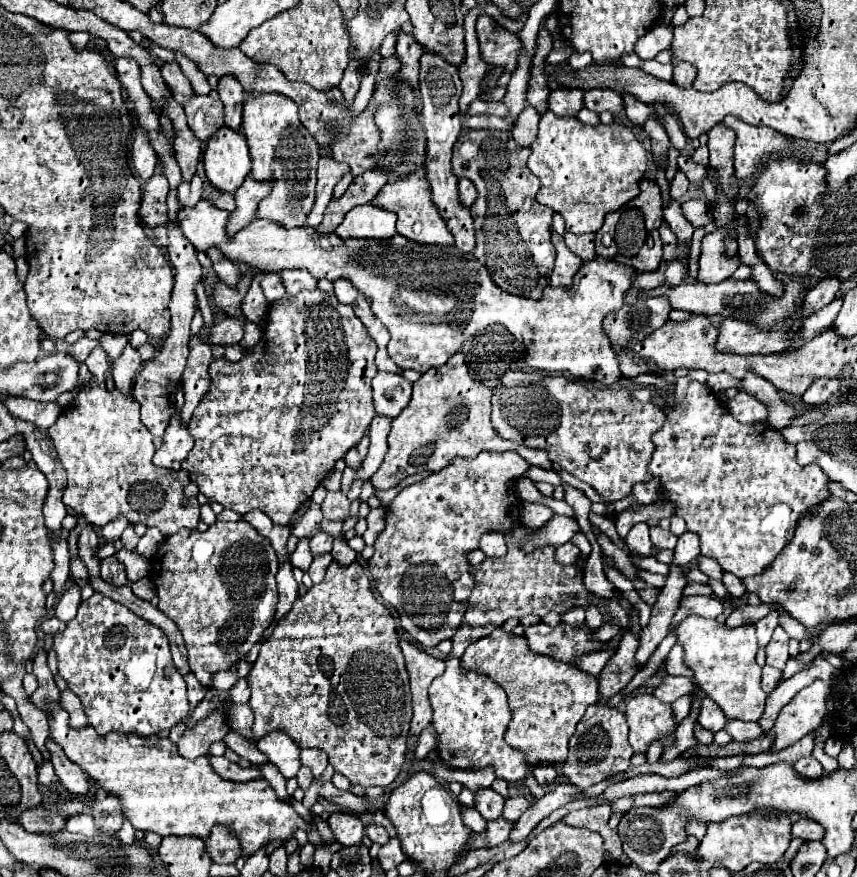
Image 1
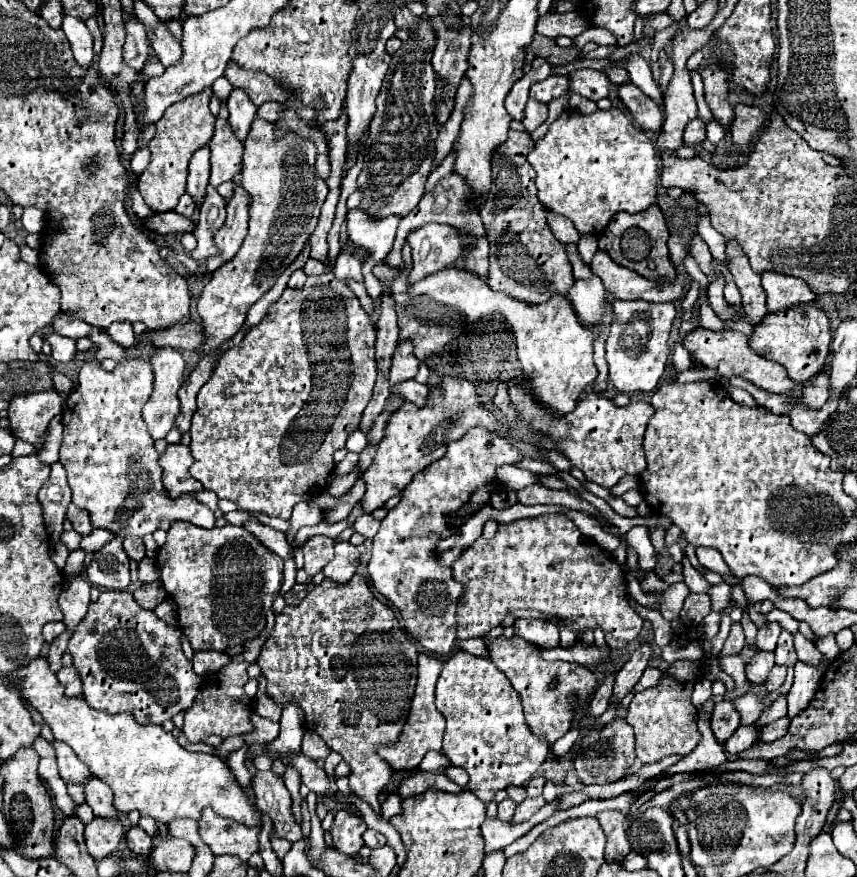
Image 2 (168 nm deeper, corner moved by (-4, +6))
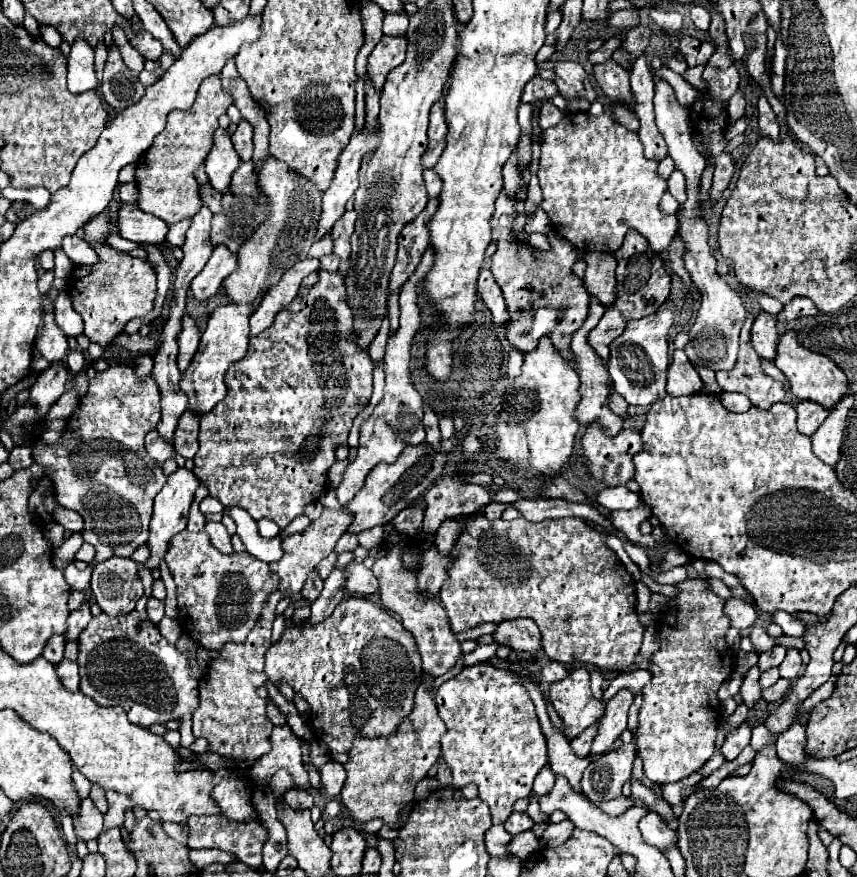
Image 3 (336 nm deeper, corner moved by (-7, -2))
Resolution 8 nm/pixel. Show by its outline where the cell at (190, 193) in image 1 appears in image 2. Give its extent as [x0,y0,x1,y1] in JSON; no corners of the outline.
[176,194,196,218]

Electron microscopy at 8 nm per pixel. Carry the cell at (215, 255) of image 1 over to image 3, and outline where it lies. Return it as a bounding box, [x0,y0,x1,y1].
[201,184,221,214]

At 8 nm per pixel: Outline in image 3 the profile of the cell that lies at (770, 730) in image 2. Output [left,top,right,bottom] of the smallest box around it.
[777,720,807,764]

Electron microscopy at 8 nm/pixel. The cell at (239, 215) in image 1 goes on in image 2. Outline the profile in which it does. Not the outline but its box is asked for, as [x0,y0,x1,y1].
[204,186,250,274]

